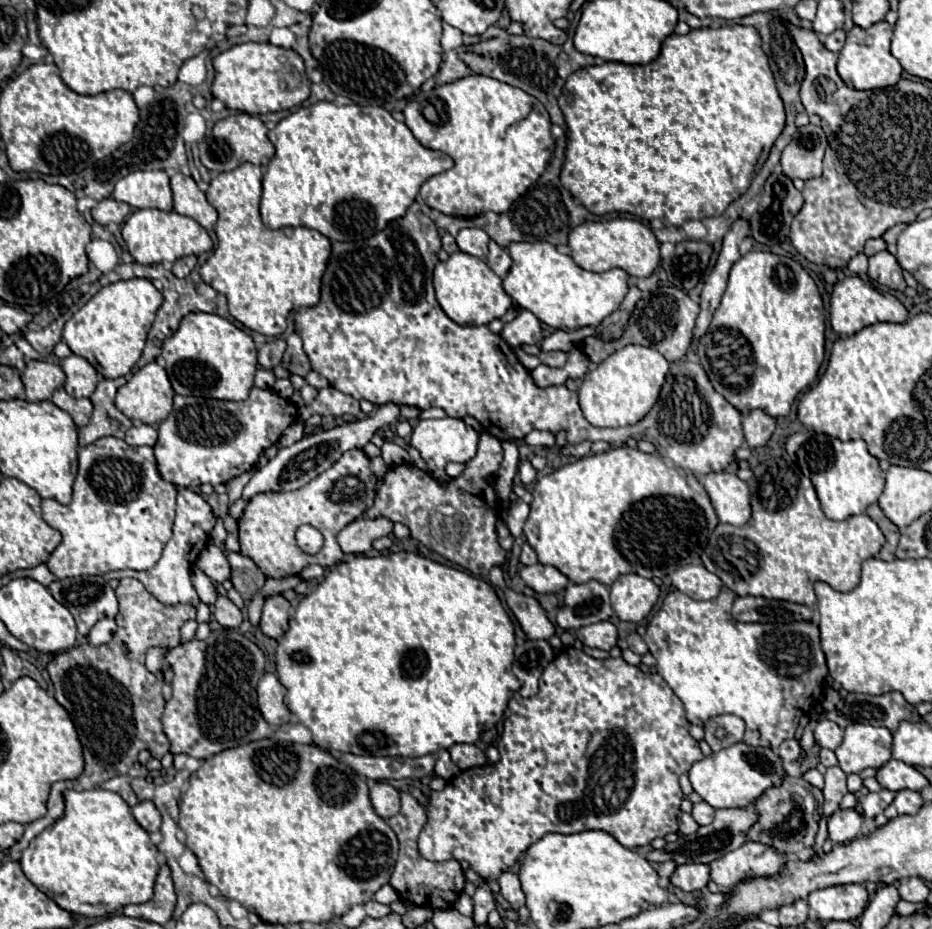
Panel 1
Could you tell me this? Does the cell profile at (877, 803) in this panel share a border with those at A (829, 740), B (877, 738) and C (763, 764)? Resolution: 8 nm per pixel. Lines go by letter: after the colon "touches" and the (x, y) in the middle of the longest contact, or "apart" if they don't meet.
A: apart
B: apart
C: apart

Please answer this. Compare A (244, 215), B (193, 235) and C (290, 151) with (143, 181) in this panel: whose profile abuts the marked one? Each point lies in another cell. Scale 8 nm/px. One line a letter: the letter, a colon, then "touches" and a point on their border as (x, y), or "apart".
A: apart
B: touches (152, 207)
C: apart

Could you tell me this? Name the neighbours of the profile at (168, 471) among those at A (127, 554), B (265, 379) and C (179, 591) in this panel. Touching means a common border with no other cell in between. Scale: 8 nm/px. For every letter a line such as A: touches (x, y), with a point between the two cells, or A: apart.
A: touches (159, 472)
B: touches (263, 388)
C: touches (187, 488)

